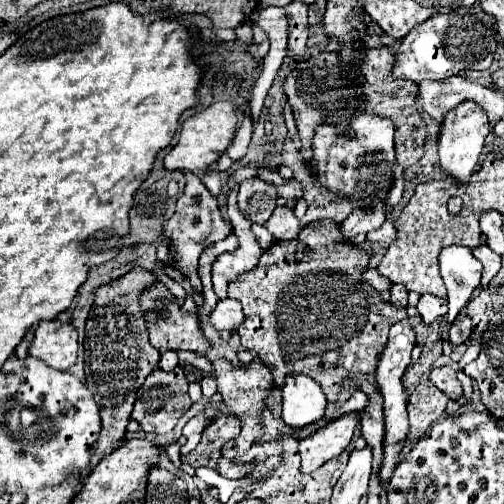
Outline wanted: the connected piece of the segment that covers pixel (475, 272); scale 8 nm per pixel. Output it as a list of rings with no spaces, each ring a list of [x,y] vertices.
[[[448,246],[440,252],[440,274],[444,278],[446,290],[448,290],[448,322],[454,322],[460,310],[468,304],[472,292],[480,286],[480,276],[482,276],[482,264],[472,256],[470,248],[466,246]]]

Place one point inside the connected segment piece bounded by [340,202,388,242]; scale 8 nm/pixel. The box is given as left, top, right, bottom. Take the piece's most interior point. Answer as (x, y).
(359, 221)

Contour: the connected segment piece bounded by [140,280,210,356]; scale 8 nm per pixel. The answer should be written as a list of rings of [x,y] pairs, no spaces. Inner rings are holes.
[[[156,280],[150,288],[146,288],[140,294],[140,306],[146,314],[146,326],[148,326],[148,334],[150,334],[150,344],[156,346],[158,352],[166,352],[166,350],[190,350],[196,352],[200,356],[204,356],[210,348],[210,342],[204,338],[202,330],[198,328],[198,316],[196,314],[184,314],[180,312],[180,306],[176,302],[176,298],[170,294],[170,290]]]

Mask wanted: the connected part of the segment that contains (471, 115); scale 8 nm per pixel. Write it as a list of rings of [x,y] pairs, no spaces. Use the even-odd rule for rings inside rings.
[[[470,100],[460,102],[442,120],[440,138],[438,138],[438,154],[440,154],[442,170],[446,170],[450,174],[450,178],[454,178],[460,184],[468,182],[472,176],[472,170],[480,158],[480,152],[482,152],[482,146],[484,146],[484,140],[488,134],[490,134],[490,126],[488,126],[486,112],[476,102],[470,102]]]

